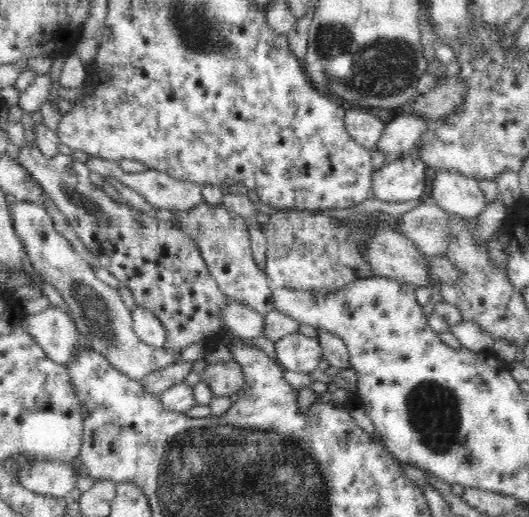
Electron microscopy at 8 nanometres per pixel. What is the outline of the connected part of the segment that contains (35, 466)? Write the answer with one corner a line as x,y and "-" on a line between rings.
32,460
30,468
19,469
20,484
36,494
67,498
78,484
78,472
72,464
57,460

